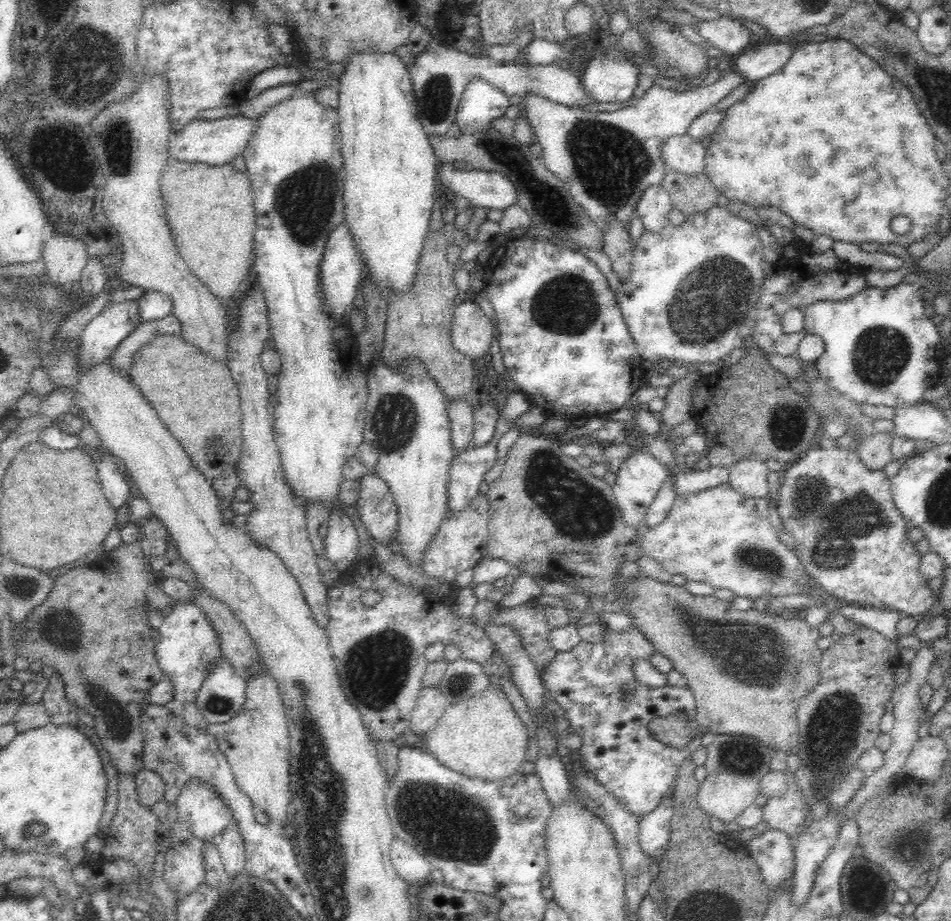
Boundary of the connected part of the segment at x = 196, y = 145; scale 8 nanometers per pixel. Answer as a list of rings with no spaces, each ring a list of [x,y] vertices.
[[[243,114],[214,120],[197,118],[177,132],[175,139],[169,142],[167,152],[173,162],[186,161],[212,166],[231,164],[236,156],[242,156],[248,140],[254,134],[254,128],[256,128],[256,119],[245,117]]]

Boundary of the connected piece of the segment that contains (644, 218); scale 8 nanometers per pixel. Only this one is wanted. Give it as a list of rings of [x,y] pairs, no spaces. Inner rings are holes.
[[[661,184],[646,188],[637,204],[638,216],[648,232],[660,232],[669,222],[672,208],[669,192]]]

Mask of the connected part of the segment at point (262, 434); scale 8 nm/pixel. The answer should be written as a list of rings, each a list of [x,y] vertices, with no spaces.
[[[253,278],[245,292],[246,298],[240,304],[239,326],[228,334],[227,343],[227,361],[231,377],[239,390],[242,412],[238,476],[240,484],[251,490],[250,501],[254,504],[254,510],[247,514],[245,531],[251,536],[252,543],[270,549],[282,559],[284,566],[298,581],[316,624],[320,628],[326,628],[329,623],[328,585],[324,582],[324,574],[318,569],[317,554],[309,540],[304,502],[292,494],[283,473],[275,437],[273,394],[268,389],[268,374],[261,363],[264,342],[271,334],[265,293]]]

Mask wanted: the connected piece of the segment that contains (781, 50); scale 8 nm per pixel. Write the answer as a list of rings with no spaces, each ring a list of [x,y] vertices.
[[[780,40],[776,44],[757,45],[755,49],[741,52],[732,58],[733,70],[746,81],[758,81],[775,74],[789,59],[794,47],[791,42]]]

